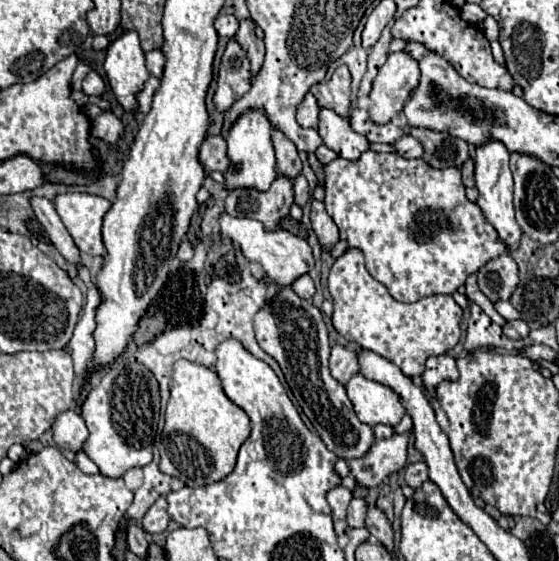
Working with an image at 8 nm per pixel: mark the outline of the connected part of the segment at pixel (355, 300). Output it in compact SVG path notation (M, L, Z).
M345 251L343 257L339 257L331 269L329 275L329 291L333 297L333 327L339 335L343 335L347 341L353 341L361 345L363 349L369 349L387 361L395 363L405 375L415 377L425 371L425 361L431 355L441 355L455 347L455 343L461 337L461 319L463 309L453 301L451 295L429 295L415 303L397 303L389 291L377 283L365 269L365 261L361 251Z

